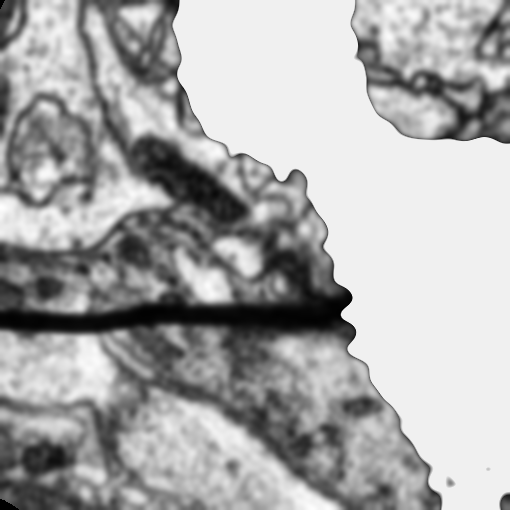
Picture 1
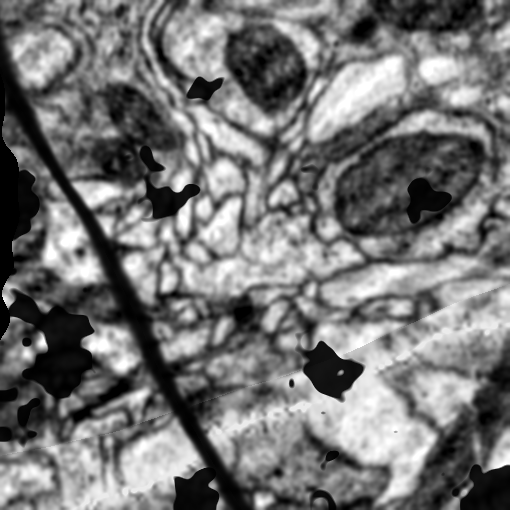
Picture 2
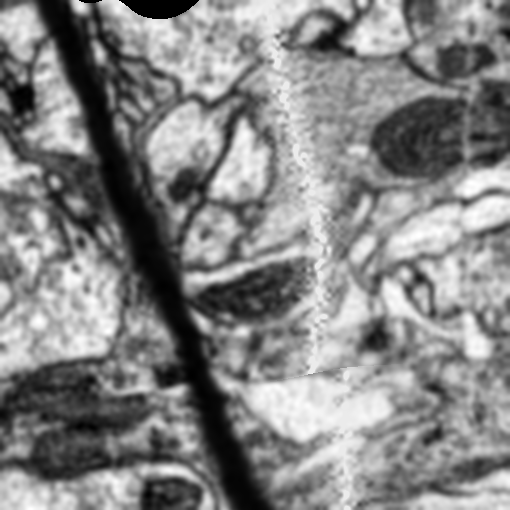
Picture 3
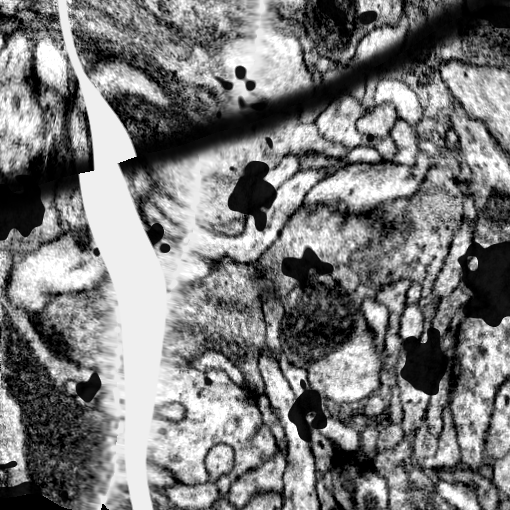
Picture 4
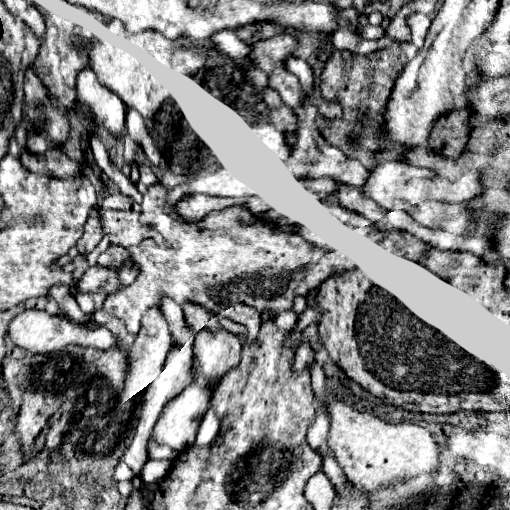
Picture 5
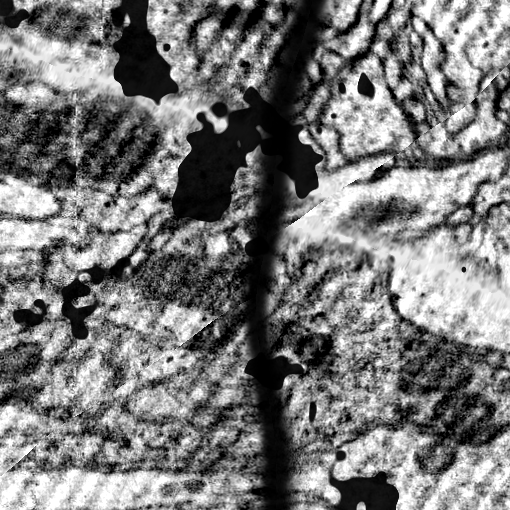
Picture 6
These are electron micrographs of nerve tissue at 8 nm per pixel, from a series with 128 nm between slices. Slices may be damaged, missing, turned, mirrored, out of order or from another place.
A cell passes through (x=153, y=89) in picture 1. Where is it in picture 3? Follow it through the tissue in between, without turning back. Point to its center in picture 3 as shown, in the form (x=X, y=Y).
(x=255, y=289)

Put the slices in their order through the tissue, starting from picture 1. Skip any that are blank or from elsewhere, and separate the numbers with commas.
1, 6, 3, 4, 2, 5

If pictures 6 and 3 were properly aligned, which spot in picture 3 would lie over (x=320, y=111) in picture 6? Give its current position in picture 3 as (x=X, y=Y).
(x=144, y=176)

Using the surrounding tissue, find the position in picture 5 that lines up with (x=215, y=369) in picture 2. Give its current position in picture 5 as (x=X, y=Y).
(x=185, y=198)

